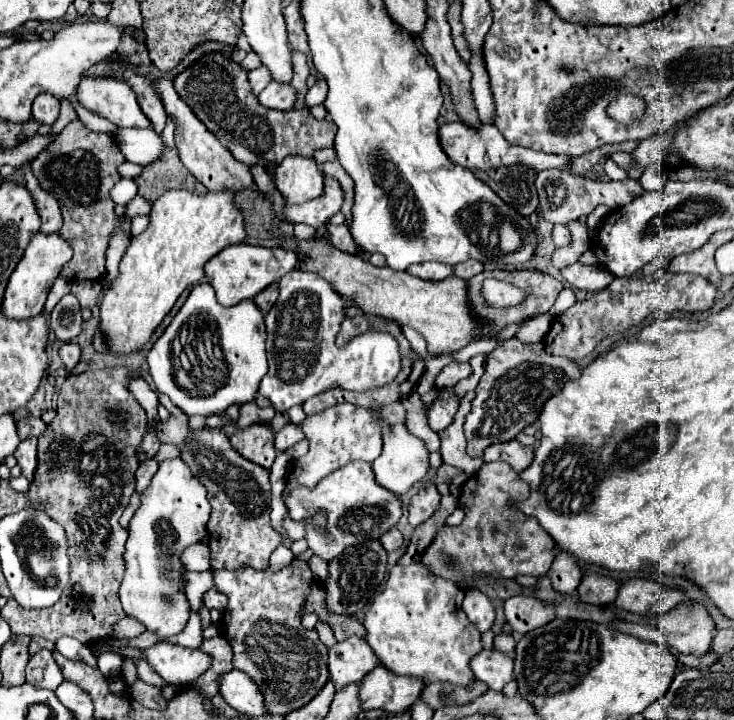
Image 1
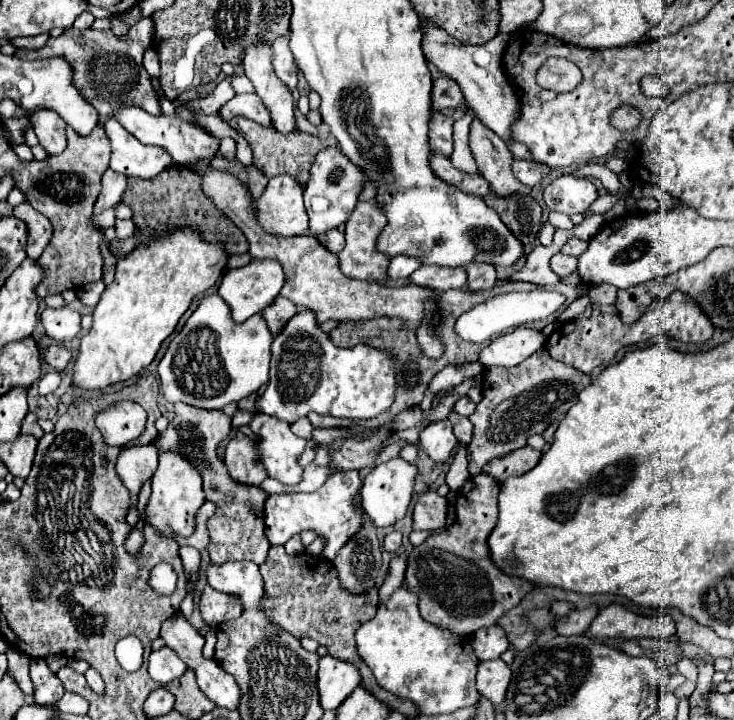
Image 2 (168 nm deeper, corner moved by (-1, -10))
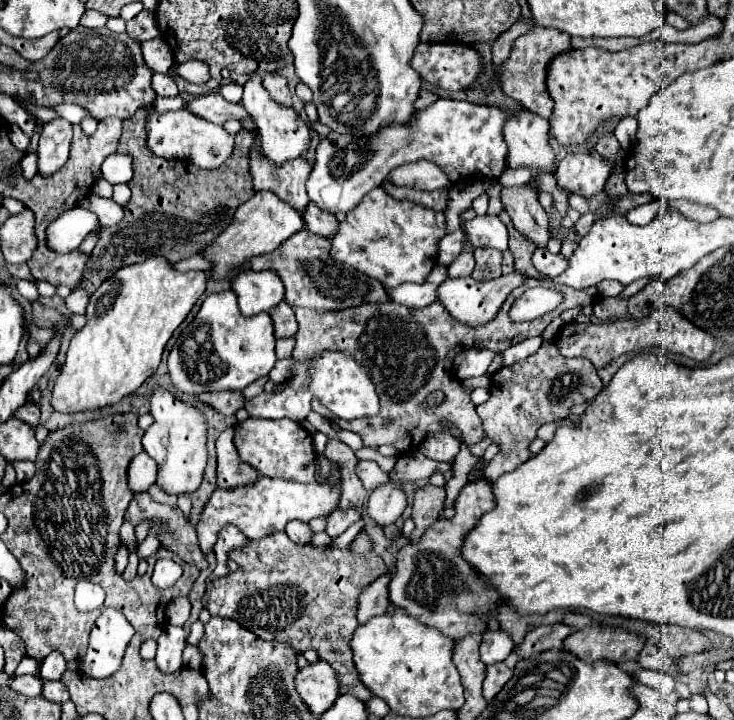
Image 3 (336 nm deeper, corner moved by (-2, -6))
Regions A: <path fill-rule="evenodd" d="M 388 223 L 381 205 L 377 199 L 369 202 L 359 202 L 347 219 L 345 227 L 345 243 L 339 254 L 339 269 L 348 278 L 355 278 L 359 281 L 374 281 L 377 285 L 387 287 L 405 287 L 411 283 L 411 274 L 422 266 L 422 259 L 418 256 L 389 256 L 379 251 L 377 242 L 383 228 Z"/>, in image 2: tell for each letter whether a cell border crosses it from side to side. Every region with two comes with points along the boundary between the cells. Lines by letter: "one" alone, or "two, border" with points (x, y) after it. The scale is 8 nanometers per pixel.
A: two, border (392, 257), (387, 269), (389, 275), (395, 279), (409, 277)

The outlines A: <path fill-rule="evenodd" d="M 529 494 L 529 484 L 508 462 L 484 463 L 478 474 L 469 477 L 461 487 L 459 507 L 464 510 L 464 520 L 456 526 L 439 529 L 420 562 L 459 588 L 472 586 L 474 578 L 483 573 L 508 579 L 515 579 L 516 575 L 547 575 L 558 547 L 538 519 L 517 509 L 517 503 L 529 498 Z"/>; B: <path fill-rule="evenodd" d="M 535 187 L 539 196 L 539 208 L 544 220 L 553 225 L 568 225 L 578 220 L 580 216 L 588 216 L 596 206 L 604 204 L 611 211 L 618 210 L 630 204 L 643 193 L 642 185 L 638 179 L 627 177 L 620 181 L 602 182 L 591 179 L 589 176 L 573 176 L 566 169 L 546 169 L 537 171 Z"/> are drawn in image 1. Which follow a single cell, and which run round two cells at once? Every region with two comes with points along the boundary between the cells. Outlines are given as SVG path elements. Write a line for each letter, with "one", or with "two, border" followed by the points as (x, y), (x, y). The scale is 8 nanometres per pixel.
A: one
B: one

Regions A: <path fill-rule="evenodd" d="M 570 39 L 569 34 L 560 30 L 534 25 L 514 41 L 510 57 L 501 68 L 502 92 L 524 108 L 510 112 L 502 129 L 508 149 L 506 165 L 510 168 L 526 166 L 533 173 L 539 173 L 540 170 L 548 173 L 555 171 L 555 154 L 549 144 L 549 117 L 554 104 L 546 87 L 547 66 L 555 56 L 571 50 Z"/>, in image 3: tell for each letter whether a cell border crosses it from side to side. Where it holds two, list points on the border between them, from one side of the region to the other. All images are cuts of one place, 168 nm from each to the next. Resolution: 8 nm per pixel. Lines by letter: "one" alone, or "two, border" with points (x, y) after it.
A: two, border (524, 109), (538, 113), (548, 119)

